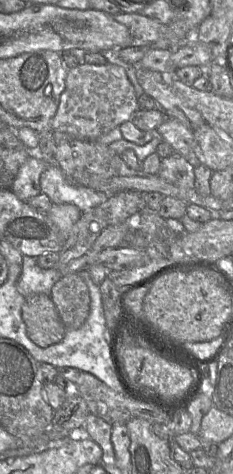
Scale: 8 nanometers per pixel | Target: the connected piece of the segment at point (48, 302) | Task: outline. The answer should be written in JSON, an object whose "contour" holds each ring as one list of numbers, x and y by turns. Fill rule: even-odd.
{"contour":[[42,293,25,298,22,318,28,337,42,348,61,342,67,330,52,298]]}

